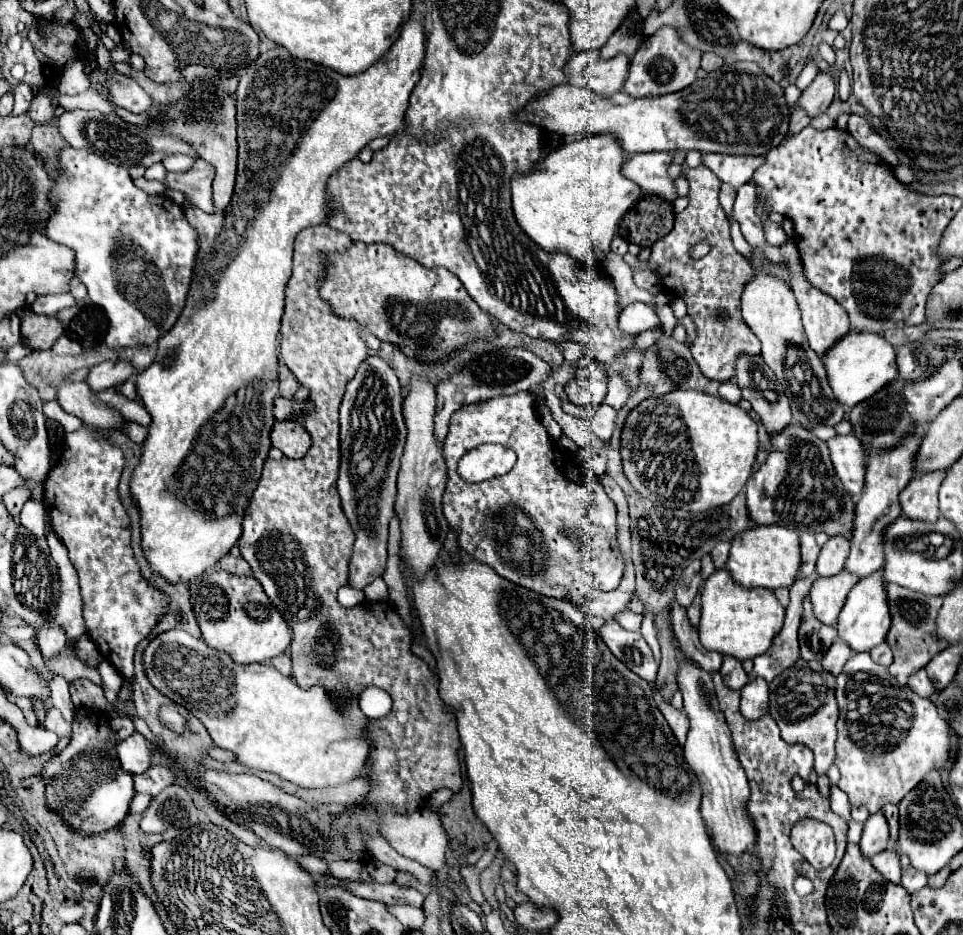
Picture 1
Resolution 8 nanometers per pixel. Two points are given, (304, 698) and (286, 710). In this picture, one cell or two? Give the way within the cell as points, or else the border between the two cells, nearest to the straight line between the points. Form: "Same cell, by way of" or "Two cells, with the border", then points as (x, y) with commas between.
Same cell, by way of (293, 699)

